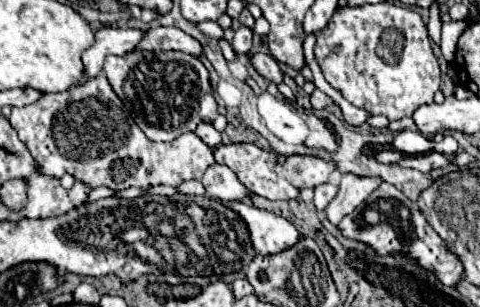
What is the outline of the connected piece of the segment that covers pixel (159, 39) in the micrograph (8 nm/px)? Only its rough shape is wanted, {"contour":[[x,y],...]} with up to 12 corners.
{"contour":[[180,28],[146,30],[136,50],[180,50],[192,56],[202,46]]}

